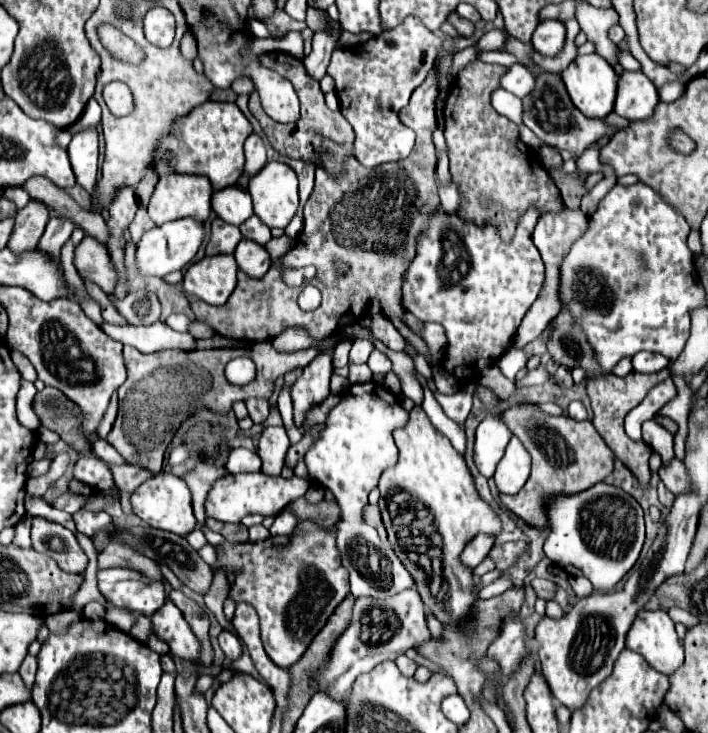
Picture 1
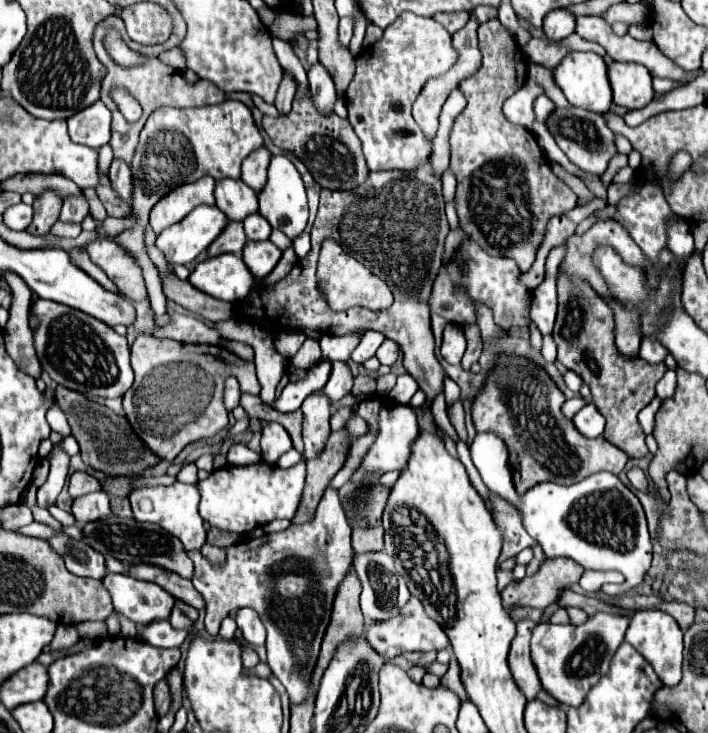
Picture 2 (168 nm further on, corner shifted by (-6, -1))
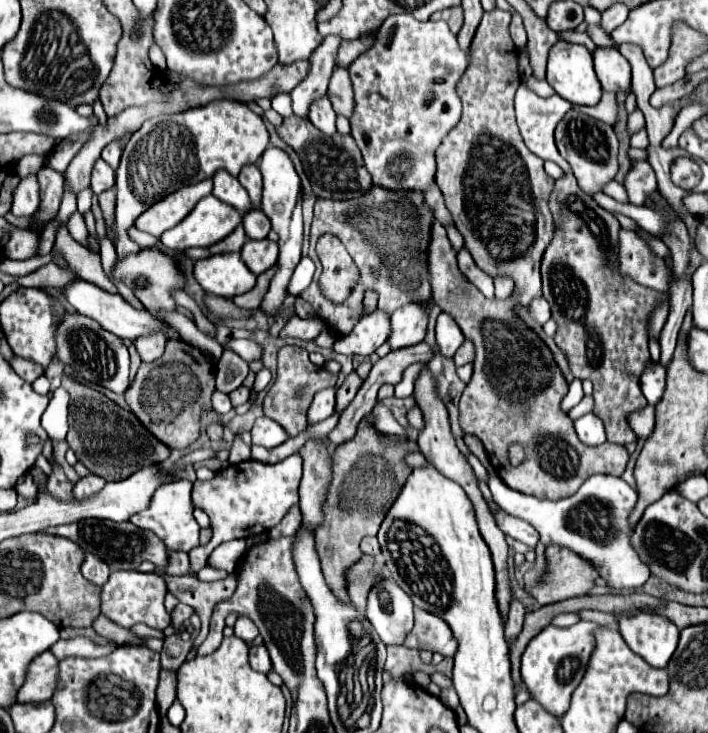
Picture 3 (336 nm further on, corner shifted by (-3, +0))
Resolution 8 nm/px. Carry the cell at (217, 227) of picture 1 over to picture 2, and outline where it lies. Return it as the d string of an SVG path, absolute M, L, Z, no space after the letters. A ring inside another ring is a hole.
M229 222L229 226L221 232L221 236L207 248L209 256L219 256L225 252L231 254L241 254L247 244L245 232L243 232L243 222Z

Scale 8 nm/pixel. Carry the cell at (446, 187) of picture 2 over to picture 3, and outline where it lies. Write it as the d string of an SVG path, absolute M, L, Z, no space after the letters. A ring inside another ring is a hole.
M453 224L445 226L453 249L458 252L464 246L464 239Z

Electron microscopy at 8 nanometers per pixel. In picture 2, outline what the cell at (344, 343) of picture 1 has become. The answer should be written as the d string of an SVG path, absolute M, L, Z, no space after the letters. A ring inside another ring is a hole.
M333 362L329 382L323 388L323 394L329 398L329 402L331 404L339 402L343 396L351 392L351 386L353 386L353 376L351 376L349 366L345 362Z

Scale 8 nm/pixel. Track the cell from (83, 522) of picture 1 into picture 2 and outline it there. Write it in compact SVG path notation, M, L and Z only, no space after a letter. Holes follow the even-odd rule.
M103 490L99 492L91 492L85 496L75 498L75 508L73 508L73 516L77 522L87 524L89 520L99 520L111 514L109 508L109 494L105 494Z

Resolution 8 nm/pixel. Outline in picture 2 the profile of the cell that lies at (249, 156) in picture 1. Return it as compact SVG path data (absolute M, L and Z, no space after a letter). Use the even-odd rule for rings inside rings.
M259 148L257 152L251 152L247 160L243 160L243 174L241 180L251 186L255 192L261 192L261 188L267 182L267 166L269 166L271 154L267 148Z

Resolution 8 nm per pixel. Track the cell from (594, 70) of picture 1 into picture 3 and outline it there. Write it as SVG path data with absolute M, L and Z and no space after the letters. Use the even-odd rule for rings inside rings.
M558 41L550 49L548 57L548 71L546 71L546 81L554 87L554 91L570 101L572 105L596 105L600 103L602 97L602 85L598 83L594 65L592 65L592 55L584 45L574 45L568 41Z

